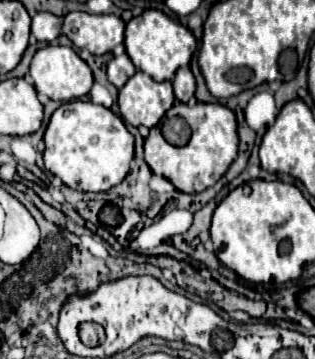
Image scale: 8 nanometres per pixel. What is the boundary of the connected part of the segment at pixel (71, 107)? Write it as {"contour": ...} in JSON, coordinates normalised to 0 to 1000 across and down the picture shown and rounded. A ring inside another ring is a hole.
{"contour":[[[232,279],[187,295],[143,362],[143,468],[251,535],[340,535],[403,485],[422,446],[422,379],[397,340],[333,295]]]}

